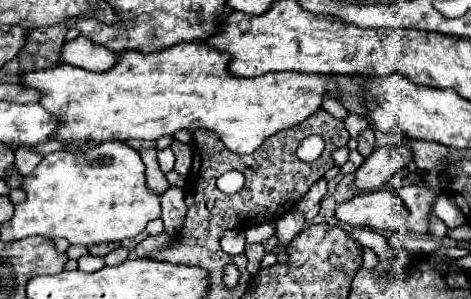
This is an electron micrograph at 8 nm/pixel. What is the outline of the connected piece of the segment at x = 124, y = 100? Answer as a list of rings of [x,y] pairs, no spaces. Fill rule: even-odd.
[[[188,42],[170,46],[160,52],[140,52],[140,50],[124,50],[116,54],[116,64],[106,72],[90,72],[70,64],[56,64],[44,70],[32,70],[22,74],[22,86],[40,92],[40,104],[56,118],[54,140],[72,144],[84,142],[102,142],[102,140],[158,140],[162,136],[172,136],[178,130],[196,130],[206,128],[216,132],[228,150],[238,154],[252,154],[260,148],[260,144],[284,130],[290,128],[310,114],[314,114],[322,96],[338,96],[336,84],[326,76],[316,74],[298,74],[298,72],[268,72],[254,78],[234,78],[228,74],[226,64],[230,60],[228,54],[222,54],[214,48],[204,46],[202,42]]]

